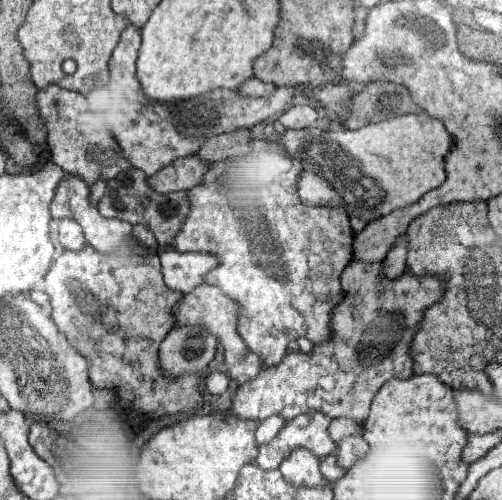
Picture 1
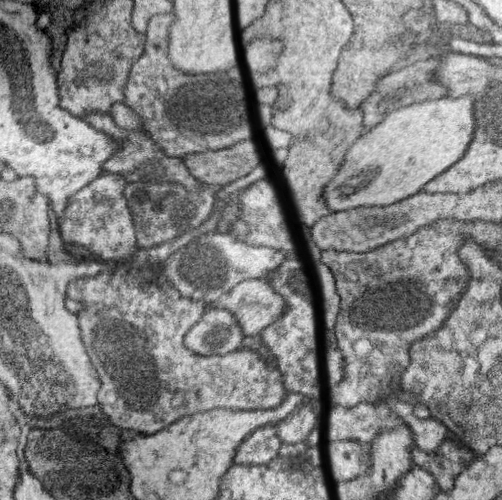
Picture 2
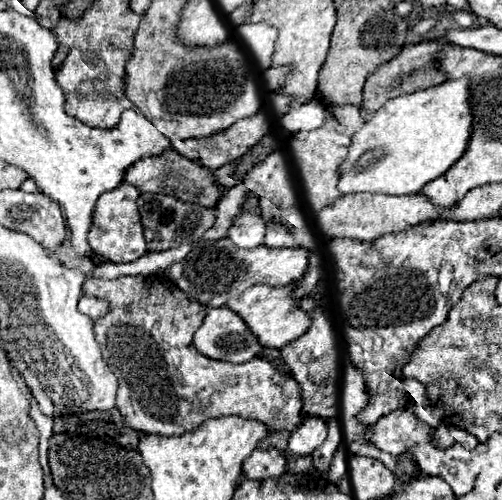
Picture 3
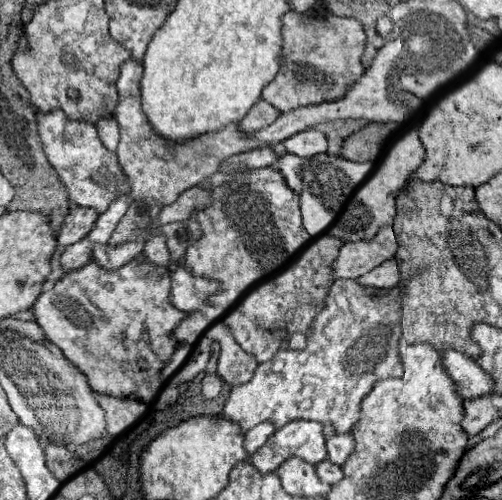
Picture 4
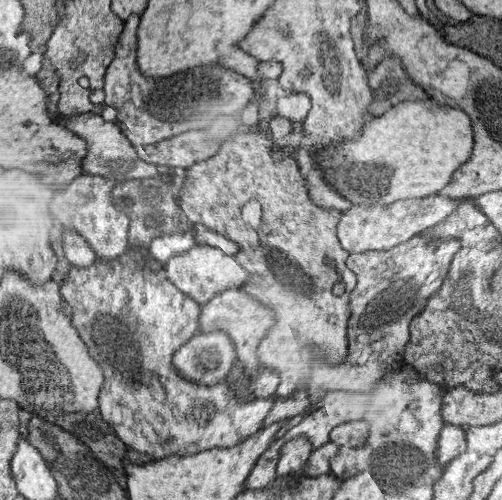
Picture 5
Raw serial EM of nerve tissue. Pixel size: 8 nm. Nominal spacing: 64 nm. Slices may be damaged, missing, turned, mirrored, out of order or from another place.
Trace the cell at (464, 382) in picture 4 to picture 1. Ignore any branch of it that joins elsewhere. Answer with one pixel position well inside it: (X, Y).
(477, 414)

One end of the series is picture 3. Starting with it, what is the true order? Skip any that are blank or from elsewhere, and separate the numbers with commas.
3, 2, 5, 1, 4

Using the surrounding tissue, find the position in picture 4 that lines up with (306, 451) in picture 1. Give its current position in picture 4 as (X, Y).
(297, 454)

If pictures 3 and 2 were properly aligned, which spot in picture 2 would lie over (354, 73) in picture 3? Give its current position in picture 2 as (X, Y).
(365, 82)

